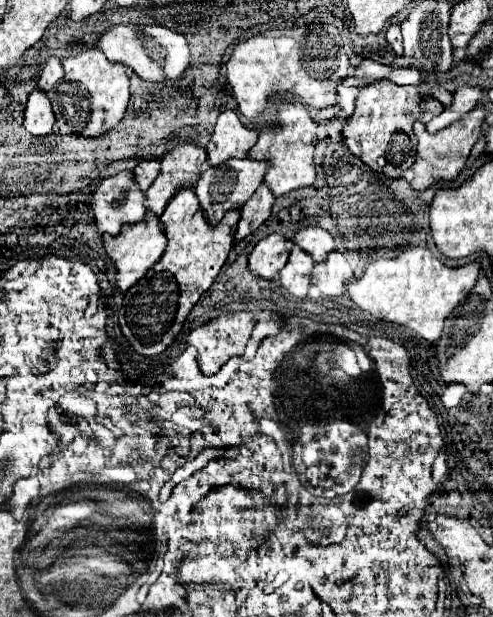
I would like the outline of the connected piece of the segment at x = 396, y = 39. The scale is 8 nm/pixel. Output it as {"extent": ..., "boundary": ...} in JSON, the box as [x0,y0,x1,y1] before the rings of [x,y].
{"extent":[386,25,402,55],"boundary":[[[392,25],[386,31],[386,39],[390,43],[390,47],[394,49],[396,55],[402,55],[402,33],[400,33],[400,25]]]}

